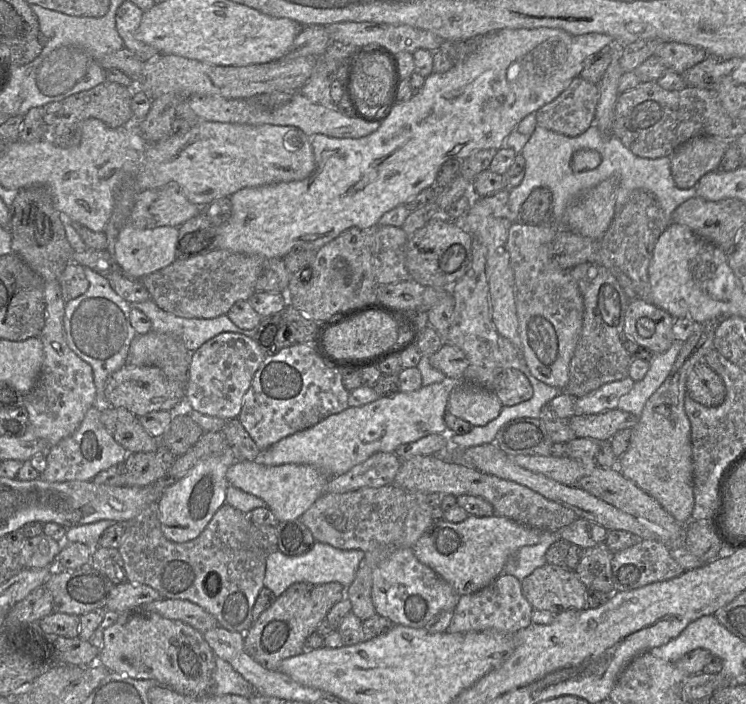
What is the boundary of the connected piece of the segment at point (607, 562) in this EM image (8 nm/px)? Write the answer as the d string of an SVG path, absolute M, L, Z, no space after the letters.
M605 543L582 551L575 573L588 590L608 595L615 592L611 567L613 554Z

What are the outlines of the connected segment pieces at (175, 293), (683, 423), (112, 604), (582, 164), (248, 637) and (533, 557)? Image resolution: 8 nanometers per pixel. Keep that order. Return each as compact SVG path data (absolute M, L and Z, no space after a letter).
M214 249L204 255L176 259L170 265L142 277L153 300L162 310L184 318L215 318L226 315L232 305L248 300L255 292L255 283L267 267L267 259L225 249Z
M720 319L698 323L696 331L684 342L668 377L646 401L641 415L638 417L638 422L631 429L629 446L618 459L617 464L617 469L626 479L653 497L681 524L691 521L694 508L691 426L684 409L686 381L692 368L702 362L705 355L713 348L714 335L719 323Z
M126 581L115 585L104 611L108 610L121 613L132 608L141 608L147 603L162 599L164 597L150 586L132 584Z
M594 124L584 133L569 137L537 126L520 153L525 159L523 180L509 190L509 222L520 222L519 212L525 200L537 188L547 188L552 193L549 222L563 227L567 206L579 195L609 178L623 181L632 191L643 189L658 199L664 213L673 222L673 212L686 200L697 196L696 186L689 189L677 187L671 174L671 157L642 158L633 154L615 135L604 135Z
M298 582L288 587L244 633L246 653L264 668L275 671L287 658L304 652L306 638L316 632L330 609L346 598L346 588L338 582L315 585Z
M557 532L543 533L538 544L520 548L516 555L507 562L505 566L506 574L522 581L535 569L547 564L546 552L548 548L560 539Z

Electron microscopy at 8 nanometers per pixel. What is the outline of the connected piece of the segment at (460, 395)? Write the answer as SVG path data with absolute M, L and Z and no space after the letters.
M459 382L451 391L447 412L473 427L485 426L498 417L503 406L491 389Z

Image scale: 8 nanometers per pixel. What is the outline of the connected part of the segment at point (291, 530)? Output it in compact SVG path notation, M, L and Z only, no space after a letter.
M300 519L278 522L275 531L277 550L287 556L302 555L308 552L316 542Z

